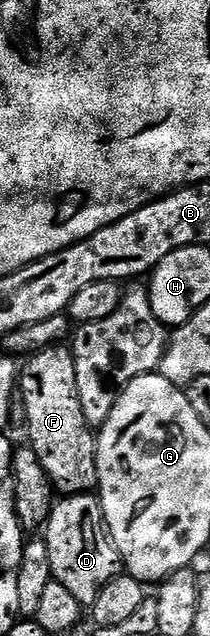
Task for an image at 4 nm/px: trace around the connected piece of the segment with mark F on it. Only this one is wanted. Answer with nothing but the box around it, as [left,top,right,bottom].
[19,343,97,495]

